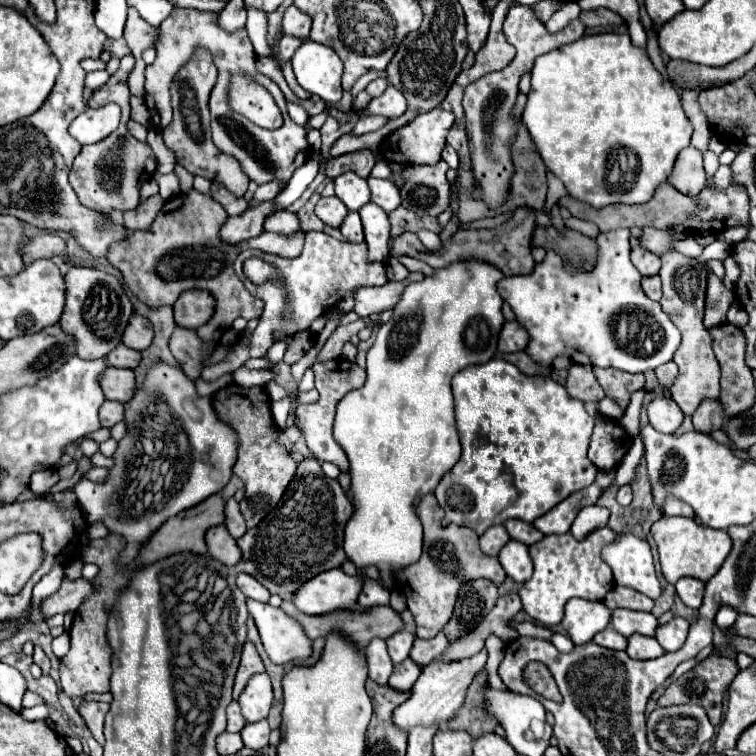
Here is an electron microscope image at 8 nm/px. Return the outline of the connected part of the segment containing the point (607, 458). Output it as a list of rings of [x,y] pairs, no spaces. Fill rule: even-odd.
[[[612,420],[612,428],[610,422],[598,422],[592,434],[588,458],[598,470],[614,470],[628,452],[630,444],[632,438],[624,432],[618,420]]]

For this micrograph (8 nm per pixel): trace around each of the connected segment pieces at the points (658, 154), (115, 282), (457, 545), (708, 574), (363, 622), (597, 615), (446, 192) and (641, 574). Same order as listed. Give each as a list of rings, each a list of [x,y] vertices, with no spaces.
[[[596,34],[596,36],[582,36],[580,40],[566,44],[562,48],[556,48],[544,56],[538,56],[532,68],[532,88],[528,92],[528,102],[526,108],[522,112],[522,124],[526,126],[546,170],[550,170],[556,178],[560,178],[566,186],[566,192],[580,200],[590,204],[592,208],[604,208],[610,204],[644,204],[646,200],[650,200],[650,196],[654,196],[658,184],[666,182],[668,176],[674,170],[678,152],[690,146],[690,136],[692,136],[692,126],[682,110],[680,104],[680,96],[674,90],[674,86],[662,78],[662,74],[652,66],[650,58],[646,52],[642,52],[640,48],[632,46],[630,36],[628,34]]]
[[[72,266],[64,276],[64,284],[66,284],[66,304],[60,318],[62,330],[76,338],[80,358],[84,360],[104,358],[122,340],[124,328],[134,312],[120,280],[96,268]]]
[[[432,494],[424,496],[416,512],[424,524],[424,552],[418,562],[402,570],[406,582],[396,582],[396,586],[408,598],[408,610],[414,614],[418,626],[416,636],[434,638],[448,624],[464,580],[470,582],[470,580],[486,578],[496,586],[500,586],[506,580],[506,572],[494,556],[482,554],[482,550],[478,548],[478,534],[474,534],[470,528],[450,524],[444,520],[444,512]]]
[[[662,516],[658,522],[652,524],[650,534],[658,546],[662,574],[670,584],[676,584],[678,578],[684,578],[684,576],[708,582],[720,570],[722,562],[726,560],[732,548],[732,540],[726,530],[706,528],[696,520],[690,520],[684,516]]]
[[[284,602],[282,610],[302,624],[306,636],[318,638],[318,636],[326,636],[330,630],[340,630],[350,640],[354,640],[360,648],[366,648],[366,644],[370,644],[372,638],[386,640],[386,638],[390,638],[392,634],[396,634],[398,630],[404,628],[404,622],[402,622],[400,614],[394,608],[390,608],[390,606],[374,606],[374,608],[362,610],[362,612],[358,612],[358,610],[334,610],[330,614],[322,614],[322,616],[306,616],[304,612],[298,612],[290,602]]]
[[[574,598],[566,602],[562,626],[574,644],[586,644],[610,624],[610,614],[604,602]]]
[[[446,162],[436,166],[410,166],[406,168],[406,184],[400,188],[402,206],[418,212],[438,216],[450,204],[450,184],[446,178]]]
[[[622,534],[602,550],[602,558],[612,568],[616,584],[642,592],[652,600],[660,596],[660,584],[646,540],[634,534]]]

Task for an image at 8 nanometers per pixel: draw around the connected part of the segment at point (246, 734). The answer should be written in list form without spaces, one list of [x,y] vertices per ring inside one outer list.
[[[260,720],[260,722],[254,722],[254,724],[246,724],[240,734],[242,734],[242,740],[244,740],[246,748],[250,748],[250,750],[256,748],[258,750],[258,748],[268,746],[270,728],[268,728],[266,720]]]

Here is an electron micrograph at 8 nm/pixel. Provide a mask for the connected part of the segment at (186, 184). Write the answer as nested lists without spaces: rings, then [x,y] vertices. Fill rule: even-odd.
[[[178,162],[174,164],[174,174],[178,176],[182,190],[190,190],[190,188],[192,188],[192,178],[194,178],[194,176],[188,174],[188,172],[182,168],[182,164],[178,164]]]

